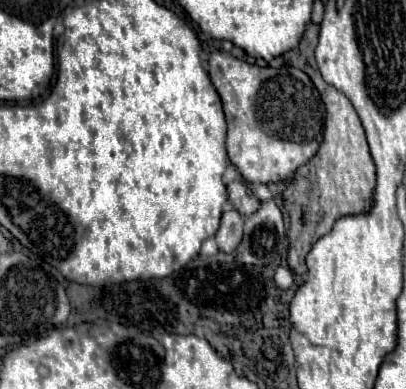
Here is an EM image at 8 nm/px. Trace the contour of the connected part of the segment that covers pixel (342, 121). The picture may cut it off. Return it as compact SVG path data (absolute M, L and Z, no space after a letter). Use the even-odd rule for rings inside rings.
M309 24L299 46L283 56L289 66L303 70L315 82L315 88L319 90L321 100L327 108L325 134L323 134L323 142L317 154L303 168L297 170L297 176L291 180L291 184L283 192L283 204L291 216L289 268L299 276L307 272L305 256L309 254L309 250L321 236L331 232L337 218L343 218L349 214L365 214L373 208L373 194L375 194L375 180L377 180L377 170L369 154L365 130L353 104L343 92L335 90L319 74L319 68L313 56L315 46L317 46L317 36L319 36L319 26ZM319 210L323 212L321 216L319 216Z

